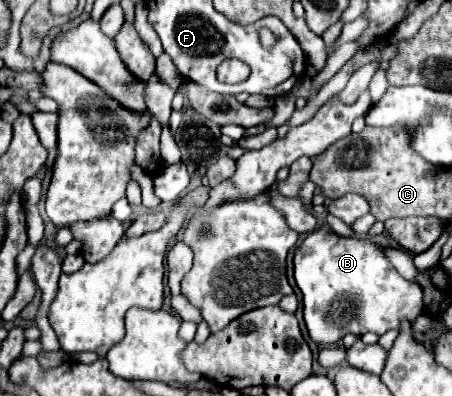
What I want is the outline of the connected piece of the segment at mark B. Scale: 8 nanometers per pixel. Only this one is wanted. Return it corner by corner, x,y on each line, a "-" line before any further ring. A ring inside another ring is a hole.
326,228
312,230
304,238
304,242
296,248
294,276
296,276
298,288
302,290
302,296
304,296
302,304
304,304
304,320
308,326
308,334
318,344
334,344
334,342
342,340
346,334
356,334
356,336
362,336
366,332
384,334
390,328
398,328
402,318
412,322
424,310
422,288
414,282
404,280
396,272
396,268
390,264
388,256
384,254
384,248
378,242
372,242
368,238
366,240
344,238

